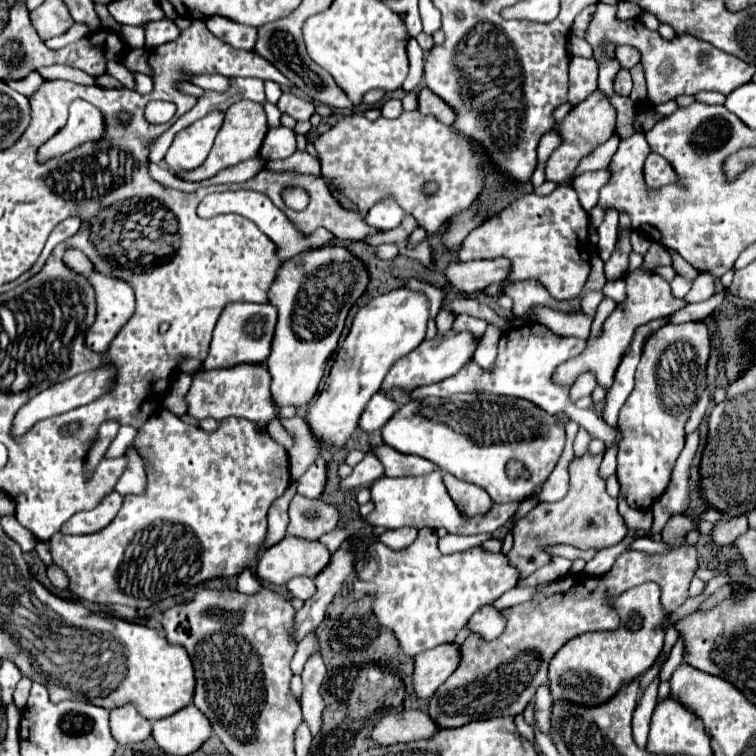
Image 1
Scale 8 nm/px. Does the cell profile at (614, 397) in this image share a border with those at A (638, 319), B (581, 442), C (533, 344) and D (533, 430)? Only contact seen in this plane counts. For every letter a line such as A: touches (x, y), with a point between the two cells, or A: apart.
A: touches (628, 347)
B: apart
C: touches (605, 422)
D: apart

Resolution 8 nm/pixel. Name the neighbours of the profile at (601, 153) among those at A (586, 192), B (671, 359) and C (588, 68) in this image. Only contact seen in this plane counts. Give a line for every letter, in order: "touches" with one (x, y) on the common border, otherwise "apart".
A: touches (588, 170)
B: apart
C: apart

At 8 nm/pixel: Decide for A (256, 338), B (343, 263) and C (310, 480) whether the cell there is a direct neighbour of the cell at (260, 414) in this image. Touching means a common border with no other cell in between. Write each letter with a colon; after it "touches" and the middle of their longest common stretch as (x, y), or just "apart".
A: touches (232, 366)
B: touches (270, 383)
C: apart

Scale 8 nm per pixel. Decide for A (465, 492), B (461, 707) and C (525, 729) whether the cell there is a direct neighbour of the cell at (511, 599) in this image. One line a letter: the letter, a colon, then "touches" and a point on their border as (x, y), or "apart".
A: apart
B: touches (528, 599)
C: apart

